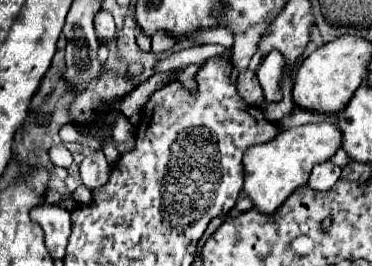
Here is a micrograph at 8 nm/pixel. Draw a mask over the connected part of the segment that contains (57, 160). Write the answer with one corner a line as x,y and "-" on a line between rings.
55,145
49,149
49,159
53,165
59,165
59,167
69,167
73,163
73,155
71,151
65,147
65,145

